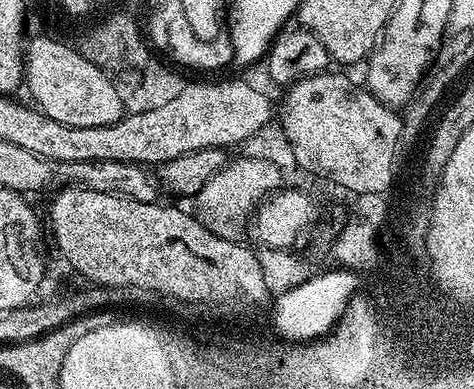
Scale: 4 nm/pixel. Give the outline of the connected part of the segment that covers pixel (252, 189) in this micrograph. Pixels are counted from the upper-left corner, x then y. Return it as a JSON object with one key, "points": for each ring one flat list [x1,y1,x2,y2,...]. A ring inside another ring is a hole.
{"points":[[244,155,238,158,230,160,226,167,209,179,193,201,193,205,197,207,195,216,202,225,221,238,230,240,238,240,242,231,244,234,250,215,258,204,276,192,283,183,281,182,283,171,275,163]]}

